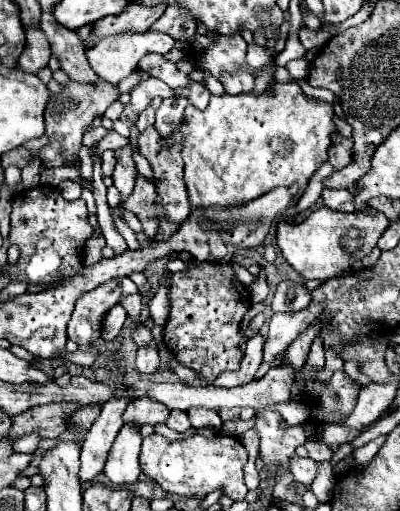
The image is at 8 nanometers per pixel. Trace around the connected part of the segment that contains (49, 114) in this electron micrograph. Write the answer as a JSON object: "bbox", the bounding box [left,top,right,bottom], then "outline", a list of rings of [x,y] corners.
{"bbox":[40,79,120,167],"outline":[[[100,79],[100,83],[64,83],[64,91],[60,95],[56,95],[56,99],[50,99],[46,105],[46,135],[48,135],[48,145],[40,149],[40,159],[46,167],[64,167],[64,161],[70,159],[74,167],[80,167],[74,161],[74,155],[80,151],[82,147],[82,135],[86,131],[86,127],[100,115],[104,115],[104,111],[120,97],[120,91],[116,85],[112,83],[104,83],[104,79]]]}

